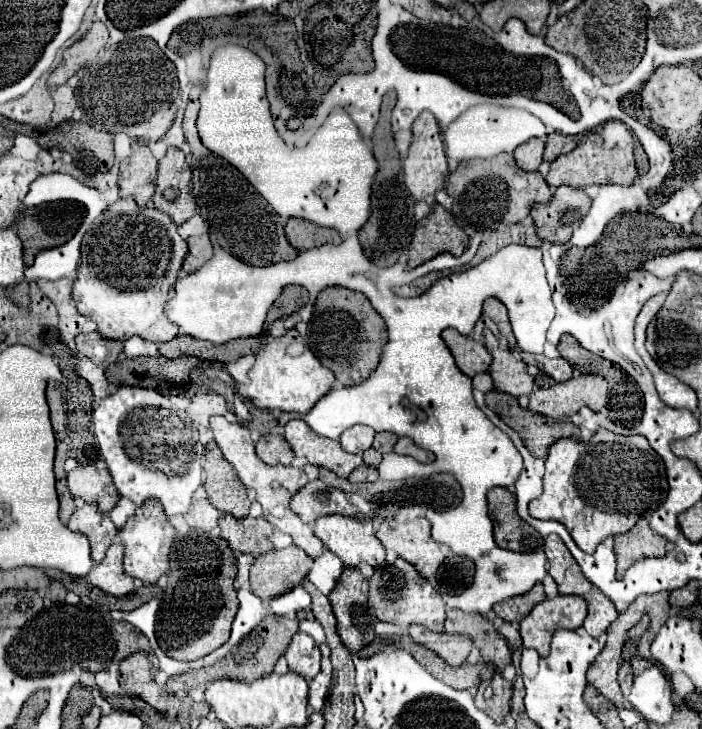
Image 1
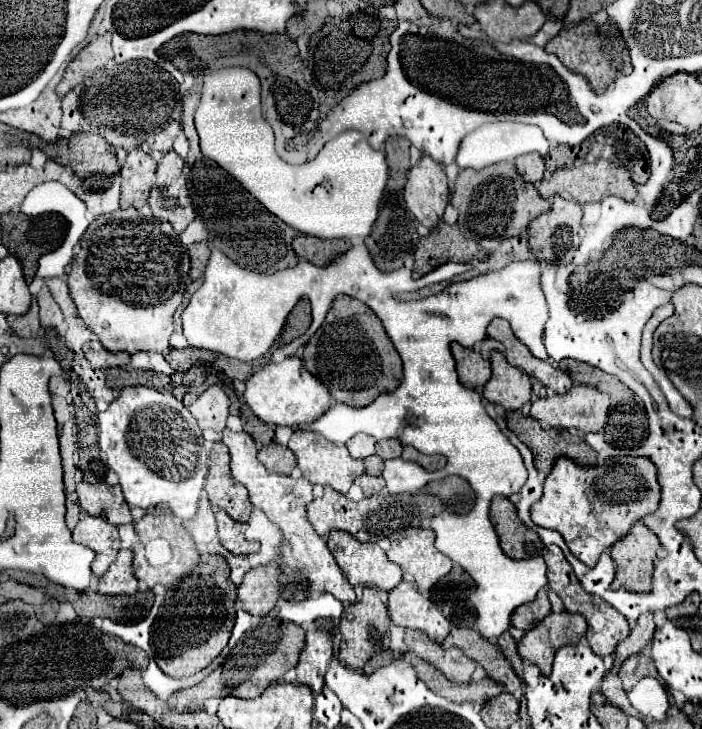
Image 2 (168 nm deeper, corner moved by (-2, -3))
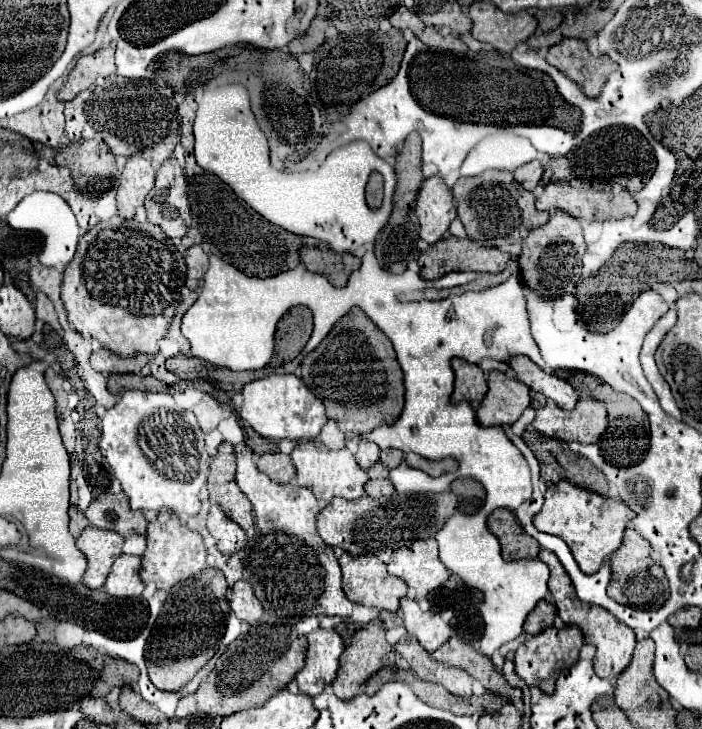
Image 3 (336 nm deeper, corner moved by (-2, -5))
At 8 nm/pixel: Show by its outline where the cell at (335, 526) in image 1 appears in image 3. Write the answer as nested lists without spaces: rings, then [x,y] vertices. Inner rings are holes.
[[[341,553],[339,557],[341,569],[343,569],[343,589],[345,595],[353,603],[361,603],[367,607],[375,609],[387,609],[387,611],[397,611],[399,609],[399,599],[407,595],[407,583],[399,577],[391,577],[387,573],[387,565],[377,559],[377,557],[351,557],[349,553]]]

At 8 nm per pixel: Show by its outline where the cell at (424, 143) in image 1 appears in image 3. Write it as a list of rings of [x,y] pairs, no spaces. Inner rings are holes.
[[[423,179],[415,199],[415,215],[421,225],[419,235],[427,243],[435,243],[447,233],[457,213],[453,195],[443,179]]]

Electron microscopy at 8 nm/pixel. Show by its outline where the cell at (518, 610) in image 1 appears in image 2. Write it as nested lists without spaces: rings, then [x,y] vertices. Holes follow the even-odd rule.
[[[539,591],[537,599],[519,607],[519,611],[515,611],[515,615],[511,617],[513,627],[529,631],[535,627],[535,623],[539,623],[541,619],[545,619],[551,613],[551,603],[547,599],[547,591]]]

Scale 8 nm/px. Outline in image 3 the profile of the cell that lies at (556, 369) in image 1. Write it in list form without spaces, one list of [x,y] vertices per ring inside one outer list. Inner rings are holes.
[[[523,355],[511,357],[509,365],[517,373],[515,377],[521,383],[525,383],[529,389],[539,391],[545,397],[553,399],[561,409],[573,409],[575,407],[579,395],[565,379],[559,379],[553,373],[543,371],[539,365],[535,365],[529,357],[523,357]]]

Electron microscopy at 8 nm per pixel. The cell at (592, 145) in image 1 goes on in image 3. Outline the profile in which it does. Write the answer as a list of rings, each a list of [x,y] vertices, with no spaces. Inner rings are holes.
[[[557,181],[545,185],[545,191],[541,197],[537,197],[537,209],[551,211],[551,209],[563,209],[573,217],[587,219],[587,221],[601,221],[601,219],[621,219],[625,216],[633,216],[637,210],[635,199],[625,189],[595,189],[591,185],[577,185],[571,181]]]

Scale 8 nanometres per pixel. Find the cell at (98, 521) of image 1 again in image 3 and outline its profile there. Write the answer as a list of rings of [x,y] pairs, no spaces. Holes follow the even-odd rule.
[[[93,525],[85,527],[77,537],[77,547],[89,559],[89,567],[83,575],[83,581],[91,589],[101,589],[113,561],[121,555],[123,537],[115,531],[97,529]]]

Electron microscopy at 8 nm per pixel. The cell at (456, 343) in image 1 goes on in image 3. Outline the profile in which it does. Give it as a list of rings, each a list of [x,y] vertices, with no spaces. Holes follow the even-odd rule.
[[[451,359],[455,371],[455,391],[451,401],[481,401],[487,393],[487,381],[479,365],[463,359]]]

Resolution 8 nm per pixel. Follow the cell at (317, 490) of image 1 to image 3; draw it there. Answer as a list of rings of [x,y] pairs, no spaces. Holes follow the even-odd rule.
[[[451,491],[429,495],[391,495],[373,499],[363,495],[355,501],[339,499],[327,503],[317,517],[317,533],[329,547],[339,547],[351,555],[379,555],[383,549],[399,549],[411,545],[415,539],[433,537],[445,521],[453,515],[457,497]]]

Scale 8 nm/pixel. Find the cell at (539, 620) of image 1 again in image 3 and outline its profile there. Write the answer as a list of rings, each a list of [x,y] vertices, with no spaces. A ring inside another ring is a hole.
[[[565,625],[563,629],[555,629],[555,627],[549,627],[545,629],[543,633],[535,635],[535,637],[529,637],[525,641],[525,647],[519,647],[517,653],[515,653],[515,671],[519,677],[523,677],[523,681],[527,685],[537,685],[543,693],[551,693],[553,687],[555,687],[555,681],[557,681],[557,675],[573,665],[579,657],[579,649],[581,649],[581,643],[583,641],[583,633],[579,627],[575,625]]]

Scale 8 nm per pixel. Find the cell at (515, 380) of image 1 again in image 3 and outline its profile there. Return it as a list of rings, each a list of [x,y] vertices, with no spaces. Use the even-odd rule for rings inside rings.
[[[501,371],[489,373],[489,391],[477,409],[481,425],[513,425],[525,407],[529,407],[529,387],[517,379],[509,379]]]

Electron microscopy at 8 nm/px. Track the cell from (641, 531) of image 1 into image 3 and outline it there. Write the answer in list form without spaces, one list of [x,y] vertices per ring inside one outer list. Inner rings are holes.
[[[635,529],[625,531],[625,539],[621,547],[611,555],[609,565],[613,571],[607,595],[619,603],[625,605],[663,605],[663,601],[669,597],[669,583],[665,579],[665,573],[661,567],[655,565],[651,559],[651,543],[643,539]]]

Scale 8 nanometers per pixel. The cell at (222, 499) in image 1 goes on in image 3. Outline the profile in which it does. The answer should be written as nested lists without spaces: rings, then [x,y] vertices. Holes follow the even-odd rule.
[[[221,443],[217,455],[211,457],[207,491],[211,501],[215,501],[229,519],[243,529],[253,525],[251,503],[235,483],[235,451],[231,443]]]

